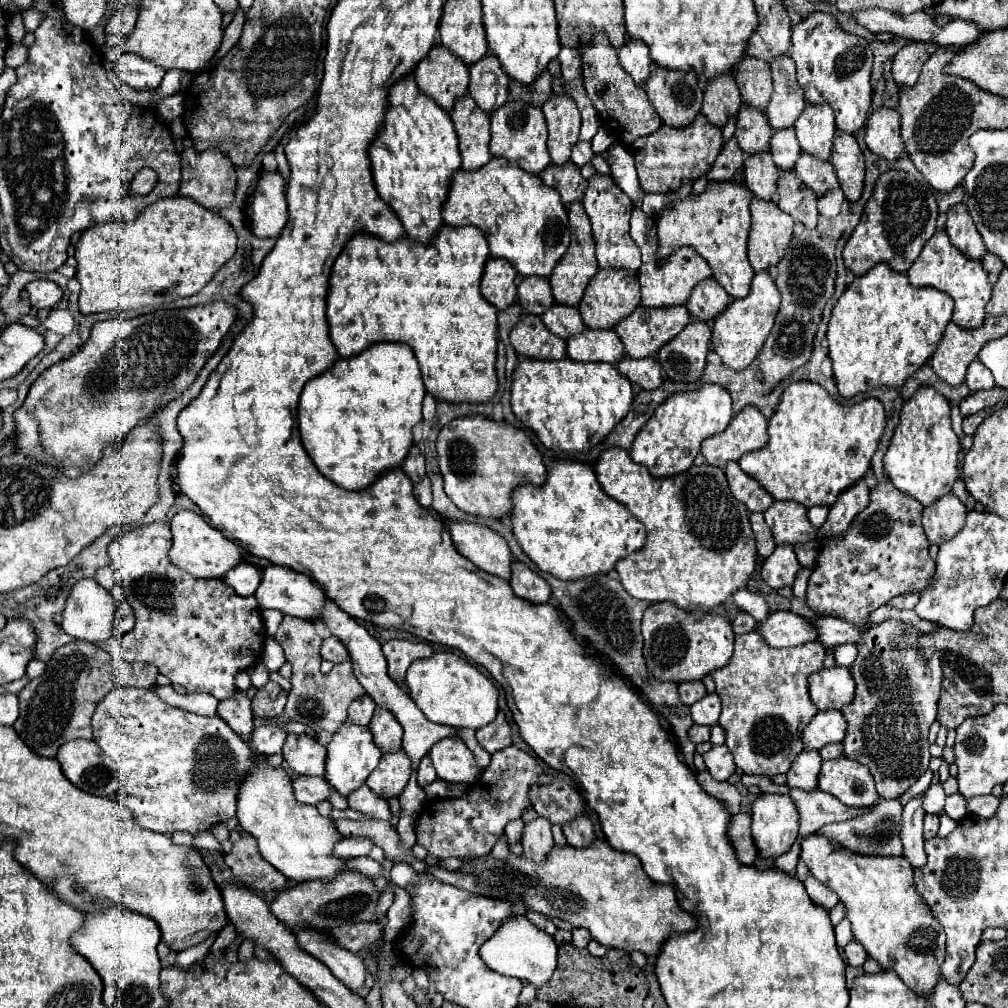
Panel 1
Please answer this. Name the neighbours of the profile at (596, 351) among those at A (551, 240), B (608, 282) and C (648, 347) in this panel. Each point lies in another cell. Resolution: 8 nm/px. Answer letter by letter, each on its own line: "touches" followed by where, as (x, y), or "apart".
A: apart
B: touches (599, 328)
C: touches (620, 339)

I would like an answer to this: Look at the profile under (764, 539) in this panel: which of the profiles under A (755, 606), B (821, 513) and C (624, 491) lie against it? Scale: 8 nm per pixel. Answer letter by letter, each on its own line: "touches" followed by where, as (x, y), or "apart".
A: apart
B: apart
C: touches (753, 533)

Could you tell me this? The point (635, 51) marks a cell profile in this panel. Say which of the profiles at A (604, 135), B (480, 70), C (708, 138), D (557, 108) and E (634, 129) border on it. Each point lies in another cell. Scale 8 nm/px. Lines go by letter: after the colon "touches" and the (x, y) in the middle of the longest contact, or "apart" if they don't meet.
A: apart
B: apart
C: apart
D: apart
E: touches (625, 70)

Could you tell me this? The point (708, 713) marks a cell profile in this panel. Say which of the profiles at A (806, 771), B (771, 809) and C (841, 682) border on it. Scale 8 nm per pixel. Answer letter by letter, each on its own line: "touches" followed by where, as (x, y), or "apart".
A: apart
B: apart
C: apart

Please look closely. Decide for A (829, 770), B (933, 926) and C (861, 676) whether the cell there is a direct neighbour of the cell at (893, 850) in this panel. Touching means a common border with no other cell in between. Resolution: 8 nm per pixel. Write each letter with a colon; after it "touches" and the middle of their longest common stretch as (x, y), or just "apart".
A: touches (873, 804)
B: touches (854, 852)
C: touches (889, 799)

